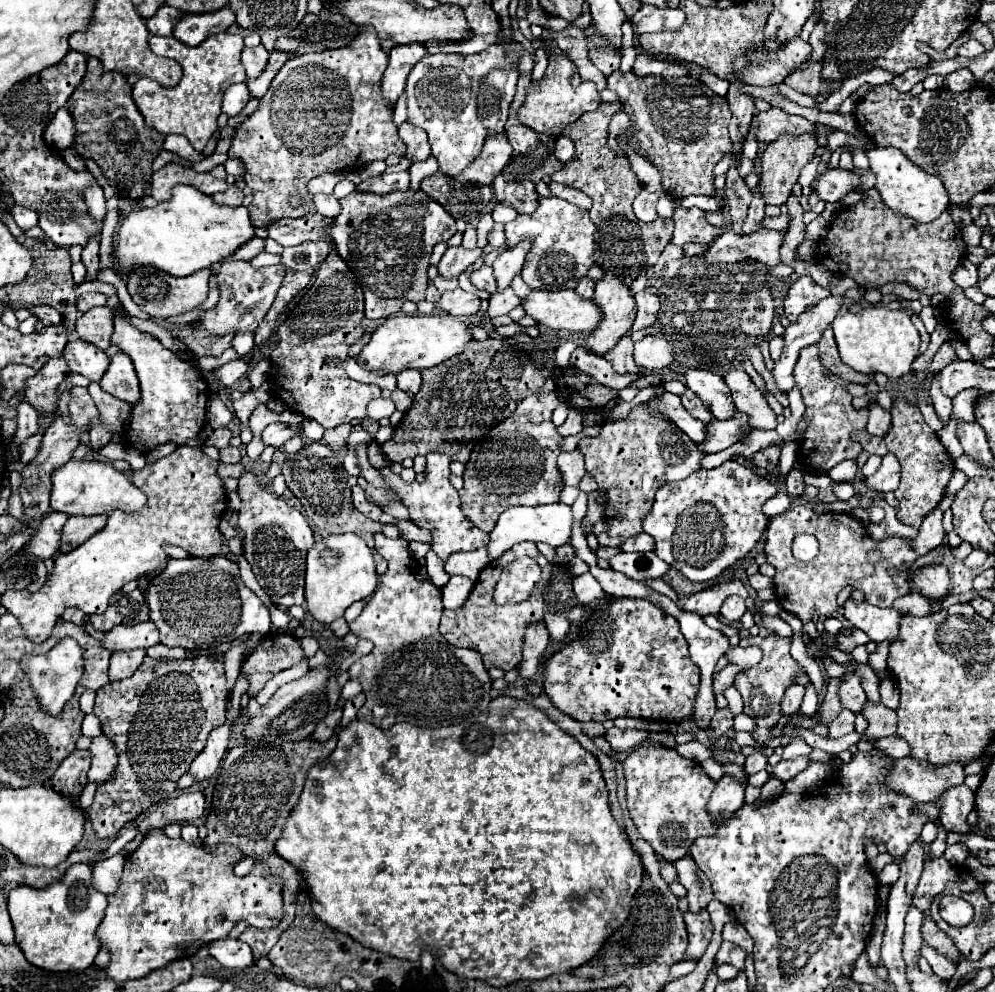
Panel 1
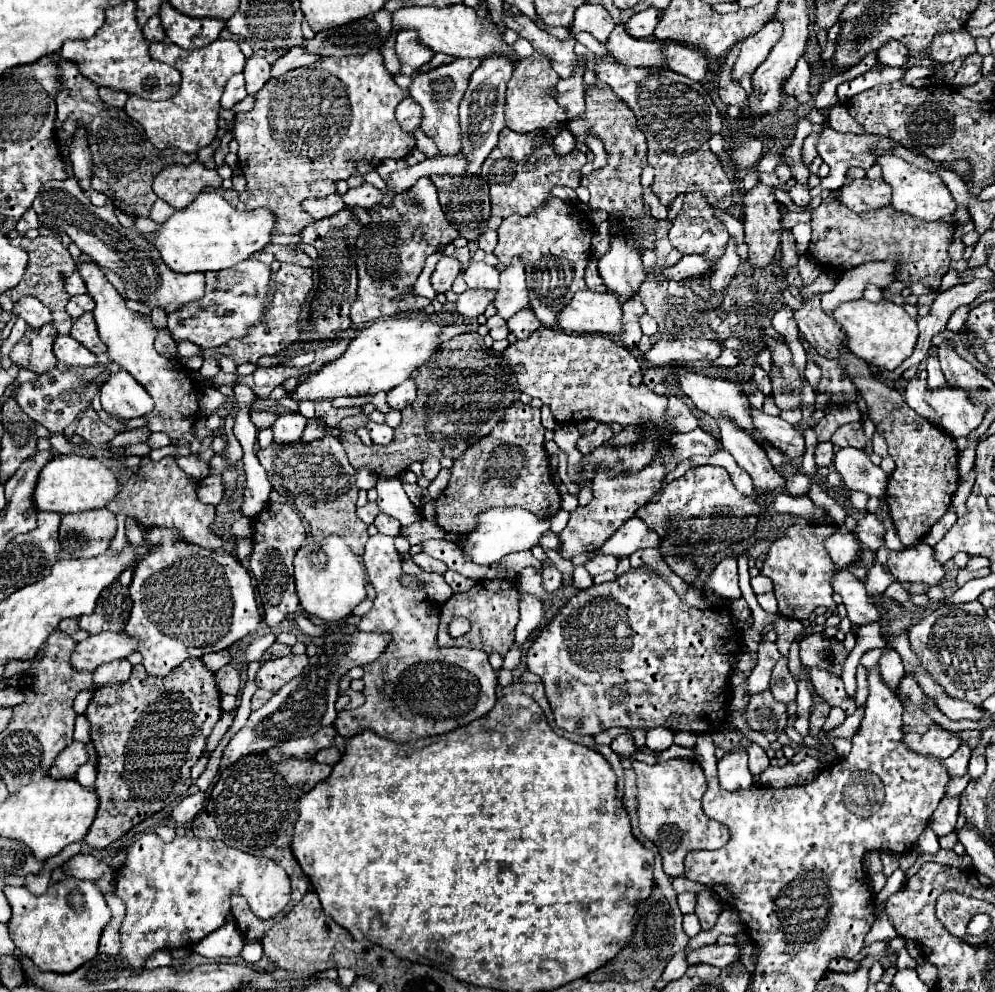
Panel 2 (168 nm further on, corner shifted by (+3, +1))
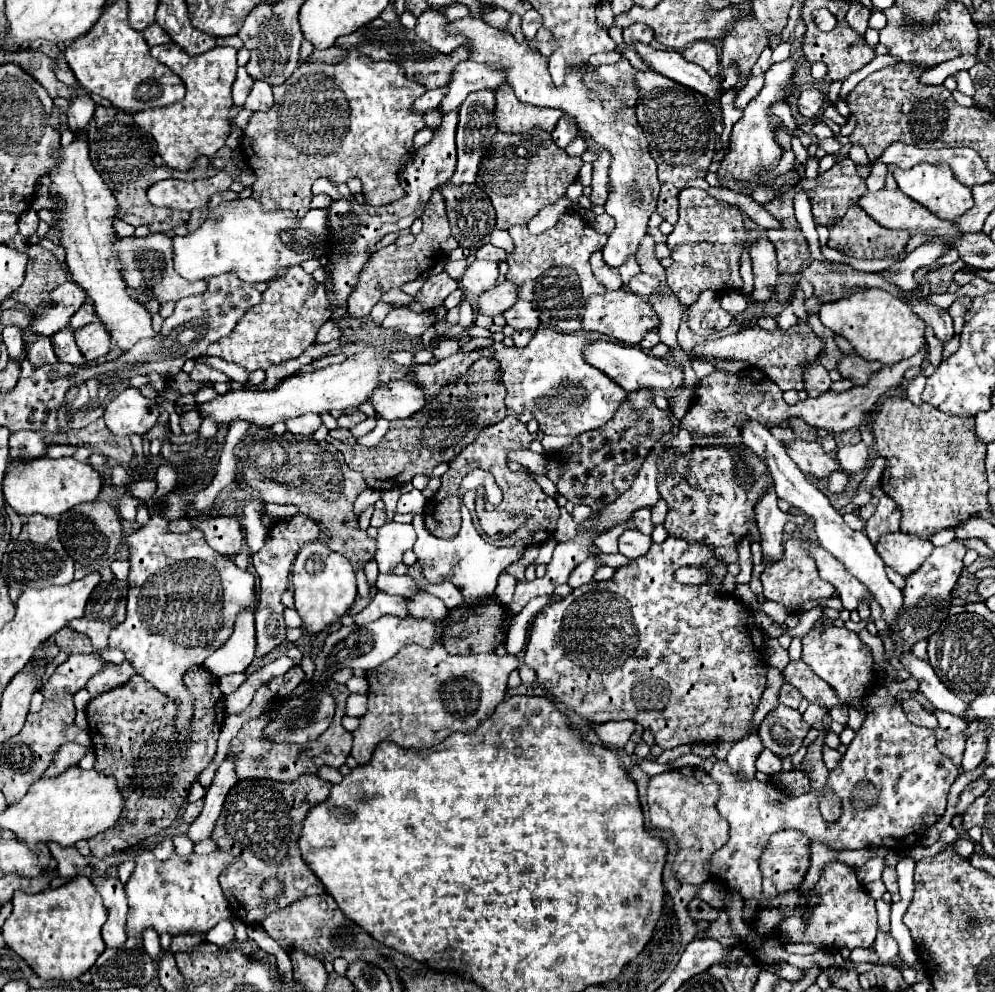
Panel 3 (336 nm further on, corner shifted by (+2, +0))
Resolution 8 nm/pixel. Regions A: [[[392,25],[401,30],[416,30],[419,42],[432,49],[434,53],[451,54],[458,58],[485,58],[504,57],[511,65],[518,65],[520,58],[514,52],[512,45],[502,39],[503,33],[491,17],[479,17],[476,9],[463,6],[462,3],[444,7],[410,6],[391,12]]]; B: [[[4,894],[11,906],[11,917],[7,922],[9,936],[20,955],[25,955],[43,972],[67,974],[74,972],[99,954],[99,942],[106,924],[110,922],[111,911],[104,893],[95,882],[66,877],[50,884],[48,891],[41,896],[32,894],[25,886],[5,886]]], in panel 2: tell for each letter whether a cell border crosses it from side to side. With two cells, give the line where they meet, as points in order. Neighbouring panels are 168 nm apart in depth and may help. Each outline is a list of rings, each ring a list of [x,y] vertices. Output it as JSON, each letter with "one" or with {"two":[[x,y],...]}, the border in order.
{"A":"one","B":"one"}

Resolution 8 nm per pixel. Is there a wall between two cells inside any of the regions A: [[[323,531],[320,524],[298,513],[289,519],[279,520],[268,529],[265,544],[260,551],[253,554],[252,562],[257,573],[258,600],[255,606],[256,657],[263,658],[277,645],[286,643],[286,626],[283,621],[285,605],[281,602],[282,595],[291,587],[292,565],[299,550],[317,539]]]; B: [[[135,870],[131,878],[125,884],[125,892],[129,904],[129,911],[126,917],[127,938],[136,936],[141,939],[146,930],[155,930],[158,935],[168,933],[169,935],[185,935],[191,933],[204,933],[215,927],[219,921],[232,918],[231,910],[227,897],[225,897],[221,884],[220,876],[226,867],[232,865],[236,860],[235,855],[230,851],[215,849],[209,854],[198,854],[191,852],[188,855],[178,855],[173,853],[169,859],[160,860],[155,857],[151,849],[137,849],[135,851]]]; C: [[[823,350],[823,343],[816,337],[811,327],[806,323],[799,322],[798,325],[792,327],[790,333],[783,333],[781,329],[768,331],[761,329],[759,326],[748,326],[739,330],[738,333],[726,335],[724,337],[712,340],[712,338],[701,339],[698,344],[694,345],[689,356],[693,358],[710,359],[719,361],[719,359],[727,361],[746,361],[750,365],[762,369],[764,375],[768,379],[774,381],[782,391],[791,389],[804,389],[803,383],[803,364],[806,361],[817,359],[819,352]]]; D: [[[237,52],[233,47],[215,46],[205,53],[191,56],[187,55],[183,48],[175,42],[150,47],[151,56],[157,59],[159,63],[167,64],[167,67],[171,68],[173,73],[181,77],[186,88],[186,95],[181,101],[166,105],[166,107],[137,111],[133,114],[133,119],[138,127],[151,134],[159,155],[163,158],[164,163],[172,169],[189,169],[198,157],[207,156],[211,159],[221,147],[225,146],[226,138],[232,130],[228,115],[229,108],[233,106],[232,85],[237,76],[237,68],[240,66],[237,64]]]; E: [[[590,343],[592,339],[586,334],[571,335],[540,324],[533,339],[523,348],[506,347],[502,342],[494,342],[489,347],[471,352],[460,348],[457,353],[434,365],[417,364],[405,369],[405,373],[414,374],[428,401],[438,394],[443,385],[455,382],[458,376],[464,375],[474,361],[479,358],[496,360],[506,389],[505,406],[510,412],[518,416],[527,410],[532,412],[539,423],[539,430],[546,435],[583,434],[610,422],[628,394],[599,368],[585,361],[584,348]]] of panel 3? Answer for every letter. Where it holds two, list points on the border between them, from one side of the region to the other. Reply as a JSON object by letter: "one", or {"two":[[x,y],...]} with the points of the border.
{"A":"one","B":"one","C":"one","D":"one","E":"one"}

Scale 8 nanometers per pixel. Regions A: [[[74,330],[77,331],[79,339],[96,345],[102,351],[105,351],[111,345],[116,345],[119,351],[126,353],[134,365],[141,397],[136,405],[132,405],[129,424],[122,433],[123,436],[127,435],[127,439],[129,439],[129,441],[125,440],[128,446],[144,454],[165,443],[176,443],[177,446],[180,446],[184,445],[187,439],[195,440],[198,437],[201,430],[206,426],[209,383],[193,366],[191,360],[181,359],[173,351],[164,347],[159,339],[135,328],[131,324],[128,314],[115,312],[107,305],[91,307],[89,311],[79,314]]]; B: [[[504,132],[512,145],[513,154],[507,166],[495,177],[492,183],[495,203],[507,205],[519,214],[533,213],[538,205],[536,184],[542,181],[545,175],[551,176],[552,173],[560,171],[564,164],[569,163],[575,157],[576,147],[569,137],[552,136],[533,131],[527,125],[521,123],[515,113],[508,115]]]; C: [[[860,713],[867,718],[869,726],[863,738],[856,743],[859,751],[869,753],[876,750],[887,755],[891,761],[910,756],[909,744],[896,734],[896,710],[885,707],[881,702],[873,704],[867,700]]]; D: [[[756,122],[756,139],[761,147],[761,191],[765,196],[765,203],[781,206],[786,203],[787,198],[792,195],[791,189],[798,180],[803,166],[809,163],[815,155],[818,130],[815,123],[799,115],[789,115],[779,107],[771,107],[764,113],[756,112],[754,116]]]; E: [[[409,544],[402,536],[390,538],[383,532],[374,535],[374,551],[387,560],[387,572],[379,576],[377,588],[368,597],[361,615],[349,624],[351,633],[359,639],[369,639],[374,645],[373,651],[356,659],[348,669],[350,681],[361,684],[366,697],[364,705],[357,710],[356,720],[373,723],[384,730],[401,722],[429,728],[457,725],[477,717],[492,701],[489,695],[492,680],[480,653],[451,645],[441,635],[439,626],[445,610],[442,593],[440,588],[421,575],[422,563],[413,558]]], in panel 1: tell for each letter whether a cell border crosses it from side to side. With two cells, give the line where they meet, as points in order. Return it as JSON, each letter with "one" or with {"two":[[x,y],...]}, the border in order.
{"A":{"two":[[114,311],[113,330],[110,337],[112,344]]},"B":{"two":[[557,135],[553,153],[564,163]]},"C":{"two":[[896,734],[875,738],[871,743],[874,749]]},"D":{"two":[[816,133],[802,132],[793,134],[784,131],[776,138],[762,145]]},"E":"one"}

